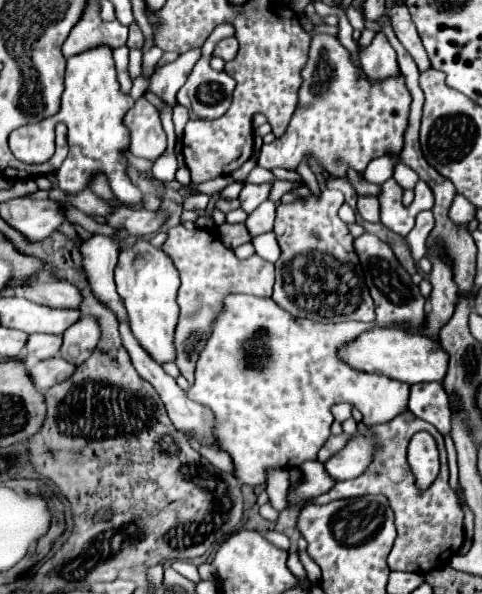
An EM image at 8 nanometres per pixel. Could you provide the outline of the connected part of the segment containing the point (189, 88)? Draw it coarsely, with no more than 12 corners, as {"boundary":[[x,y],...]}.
{"boundary":[[220,24],[202,46],[178,102],[198,118],[218,118],[232,102],[234,80],[210,68],[214,42],[233,36]]}

